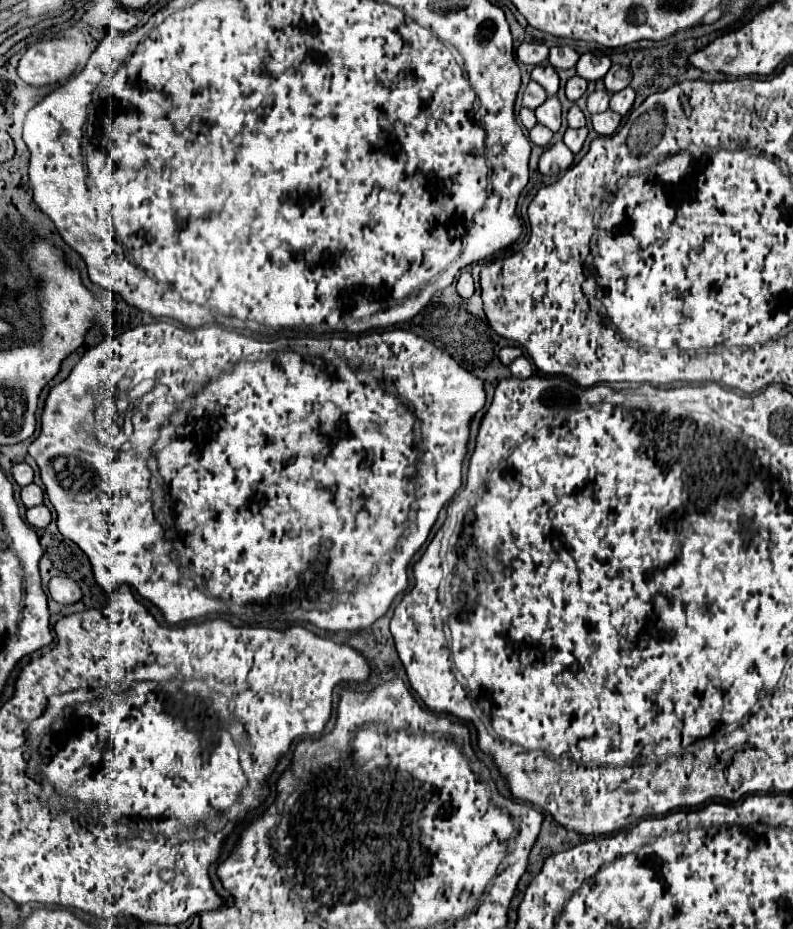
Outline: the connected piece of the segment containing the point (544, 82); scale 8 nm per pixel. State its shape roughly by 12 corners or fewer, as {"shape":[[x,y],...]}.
{"shape":[[537,65],[531,79],[549,95],[559,89],[557,71],[551,65]]}

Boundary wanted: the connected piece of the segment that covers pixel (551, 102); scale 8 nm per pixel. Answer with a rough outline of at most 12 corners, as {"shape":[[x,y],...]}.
{"shape":[[549,97],[535,109],[537,121],[553,133],[561,127],[561,103]]}

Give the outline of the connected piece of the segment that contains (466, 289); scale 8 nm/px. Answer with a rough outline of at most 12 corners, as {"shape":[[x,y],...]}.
{"shape":[[461,273],[457,279],[457,293],[463,299],[473,295],[471,273]]}

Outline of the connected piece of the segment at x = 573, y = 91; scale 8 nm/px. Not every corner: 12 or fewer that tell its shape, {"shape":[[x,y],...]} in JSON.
{"shape":[[575,75],[565,85],[565,95],[569,101],[585,93],[587,81]]}

